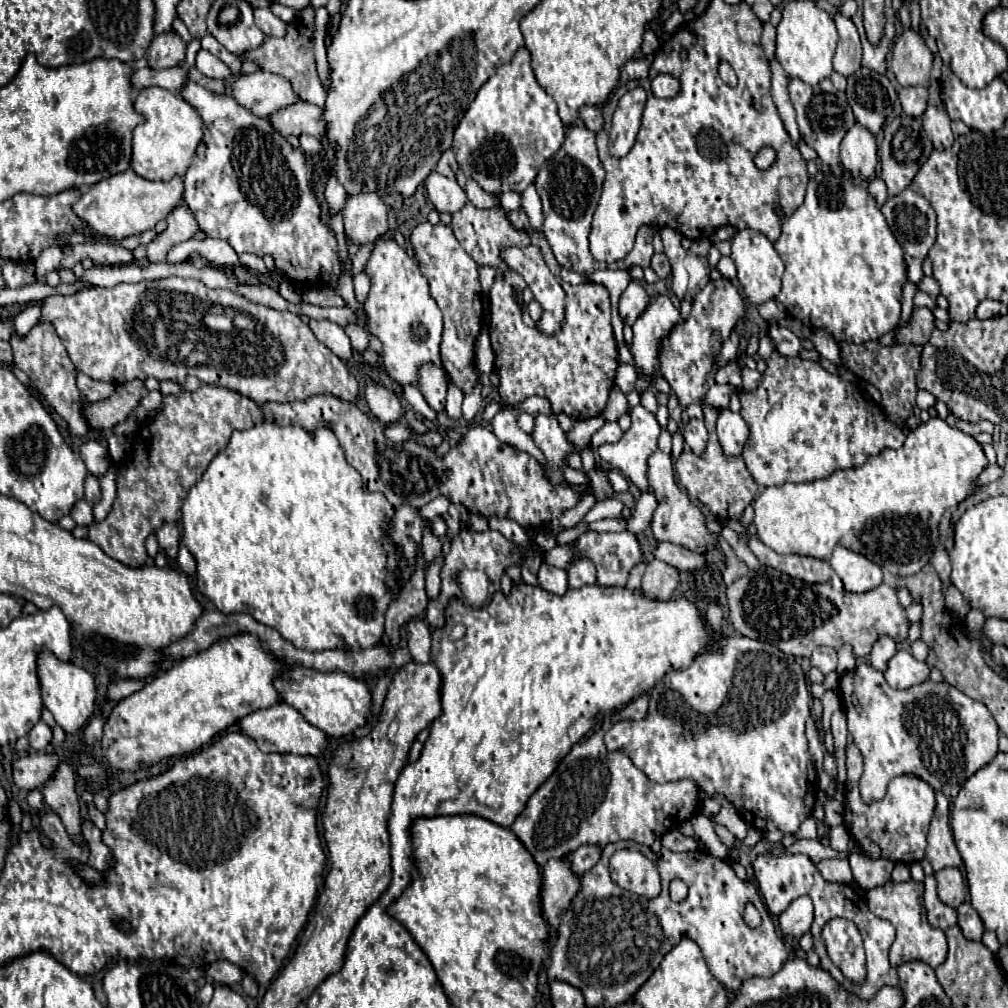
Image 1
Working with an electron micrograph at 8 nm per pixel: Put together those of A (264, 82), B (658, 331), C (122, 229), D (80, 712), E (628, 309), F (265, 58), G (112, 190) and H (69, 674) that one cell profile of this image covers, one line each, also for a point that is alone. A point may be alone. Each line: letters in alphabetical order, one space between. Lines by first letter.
A
B
C G
D H
E
F

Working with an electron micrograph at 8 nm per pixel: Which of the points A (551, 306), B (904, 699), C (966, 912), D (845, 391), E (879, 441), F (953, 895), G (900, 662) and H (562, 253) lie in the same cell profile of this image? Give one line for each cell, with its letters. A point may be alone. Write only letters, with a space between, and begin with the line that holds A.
A
B
C
D E
F
G
H

